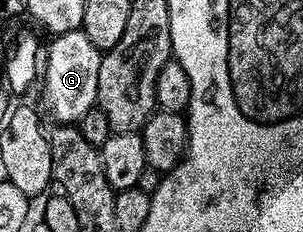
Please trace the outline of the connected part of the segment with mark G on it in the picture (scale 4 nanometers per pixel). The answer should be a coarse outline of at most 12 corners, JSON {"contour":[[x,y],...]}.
{"contour":[[82,29],[48,43],[49,114],[76,123],[97,106],[102,51]]}

